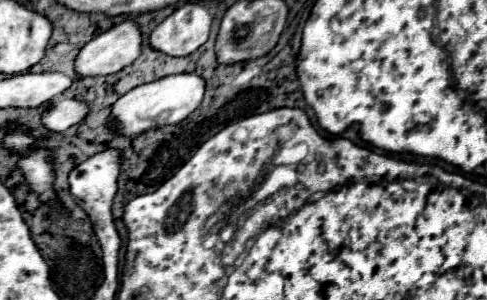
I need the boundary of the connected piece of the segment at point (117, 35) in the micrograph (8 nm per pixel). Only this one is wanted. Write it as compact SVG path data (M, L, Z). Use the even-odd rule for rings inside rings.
M125 20L87 42L75 58L75 70L79 76L115 74L135 62L141 54L141 42L139 26Z

